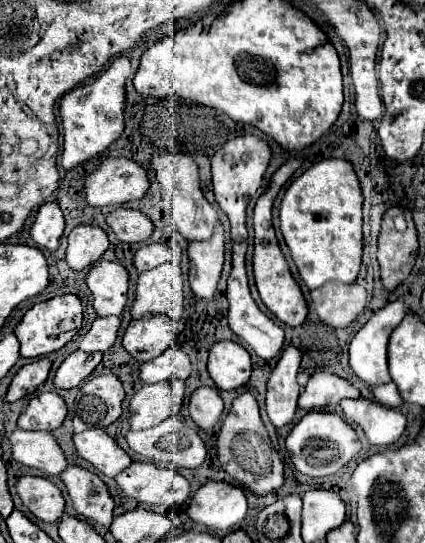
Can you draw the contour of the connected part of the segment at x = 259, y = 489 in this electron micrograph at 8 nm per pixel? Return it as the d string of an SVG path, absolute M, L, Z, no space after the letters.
M243 393L239 395L233 405L229 415L223 421L223 427L219 431L217 437L217 457L223 465L223 471L233 477L235 481L239 481L245 489L249 489L255 495L265 495L271 493L279 487L283 487L285 483L285 475L283 475L283 463L279 459L279 453L269 445L269 435L267 429L261 423L259 417L259 407L257 401L251 393Z

